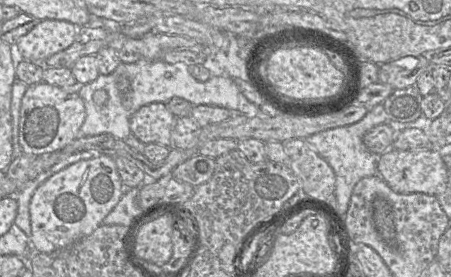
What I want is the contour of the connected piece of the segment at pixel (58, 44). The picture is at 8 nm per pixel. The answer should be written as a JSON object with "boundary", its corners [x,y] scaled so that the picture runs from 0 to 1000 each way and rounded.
{"boundary":[[[89,72],[35,159],[53,217],[95,224],[160,162],[173,123],[173,101],[142,72]]]}

